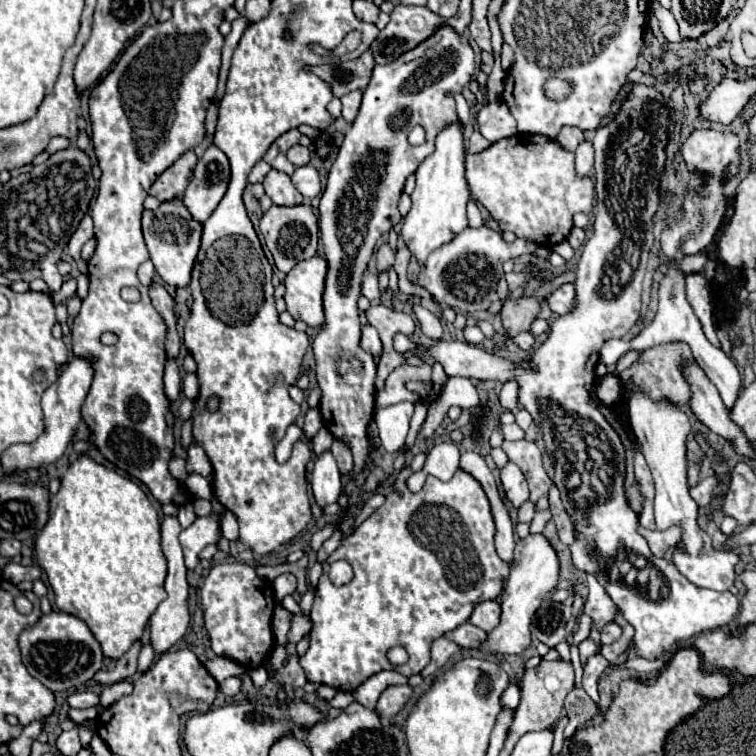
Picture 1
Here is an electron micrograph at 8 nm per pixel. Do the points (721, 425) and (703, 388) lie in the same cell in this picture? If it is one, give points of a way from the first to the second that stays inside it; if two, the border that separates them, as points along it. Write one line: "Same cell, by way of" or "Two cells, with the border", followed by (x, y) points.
Same cell, by way of (718, 408)

